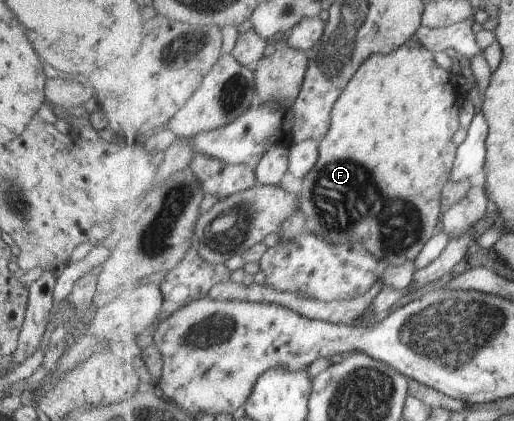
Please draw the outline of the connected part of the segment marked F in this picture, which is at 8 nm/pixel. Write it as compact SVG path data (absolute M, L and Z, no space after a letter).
M415 37L402 45L397 51L385 54L373 54L353 76L343 95L337 100L332 111L332 127L320 142L320 156L315 167L302 180L302 189L298 194L299 209L306 217L306 232L318 235L333 245L361 242L379 262L388 265L404 266L417 259L427 241L437 233L439 217L445 209L442 207L441 194L445 184L451 179L451 171L456 163L458 145L454 142L459 129L459 107L454 87L447 87L451 81L451 72L435 63L433 52L427 49Z

